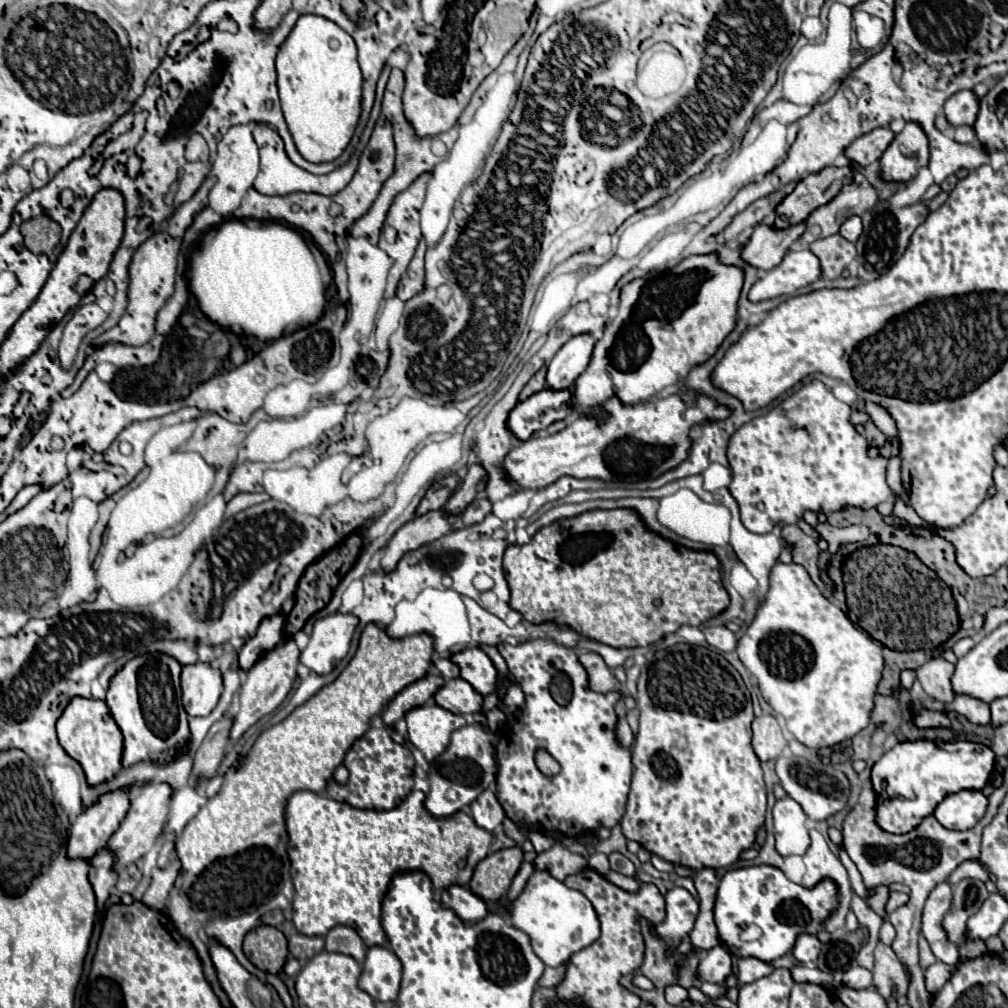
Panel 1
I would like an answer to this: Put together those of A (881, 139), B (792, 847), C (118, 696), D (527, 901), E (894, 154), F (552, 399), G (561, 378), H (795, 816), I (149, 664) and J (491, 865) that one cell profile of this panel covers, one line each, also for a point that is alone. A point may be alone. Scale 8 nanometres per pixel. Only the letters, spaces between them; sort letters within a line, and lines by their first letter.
A
B H
C I
D
E
F
G
J

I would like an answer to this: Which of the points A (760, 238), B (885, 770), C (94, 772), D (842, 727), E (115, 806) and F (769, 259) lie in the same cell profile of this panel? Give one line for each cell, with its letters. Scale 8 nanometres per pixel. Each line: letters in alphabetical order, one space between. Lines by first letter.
A F
B
C
D
E

